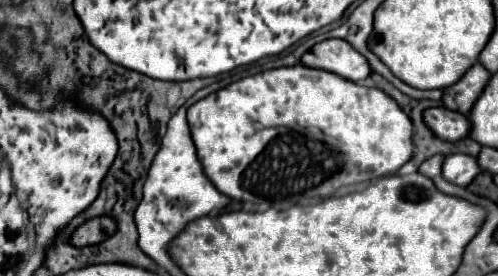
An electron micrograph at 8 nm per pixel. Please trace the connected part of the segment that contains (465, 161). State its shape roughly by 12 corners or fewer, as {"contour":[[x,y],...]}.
{"contour":[[451,154],[441,166],[443,178],[467,186],[481,170],[473,156]]}

